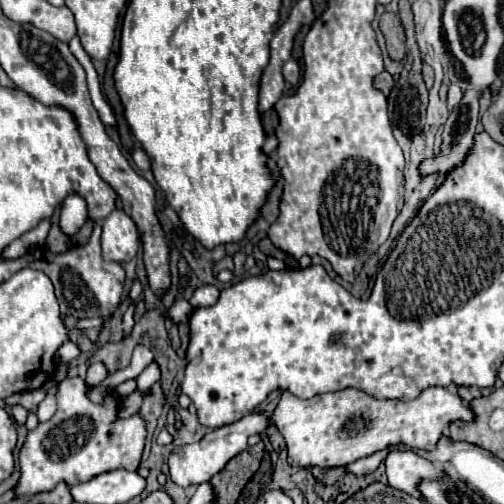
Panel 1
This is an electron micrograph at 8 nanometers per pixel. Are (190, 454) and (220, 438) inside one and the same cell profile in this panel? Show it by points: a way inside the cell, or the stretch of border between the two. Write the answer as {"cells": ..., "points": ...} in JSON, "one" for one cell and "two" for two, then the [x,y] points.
{"cells":"one","points":[[195,452]]}

